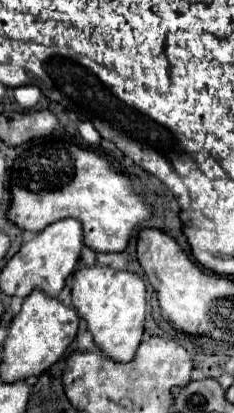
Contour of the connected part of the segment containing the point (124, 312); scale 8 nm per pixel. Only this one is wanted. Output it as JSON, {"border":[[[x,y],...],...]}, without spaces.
{"border":[[[83,266],[73,274],[73,306],[87,322],[87,330],[91,332],[99,352],[115,362],[129,362],[135,356],[145,324],[145,294],[145,282],[133,272],[113,270],[109,266]]]}

